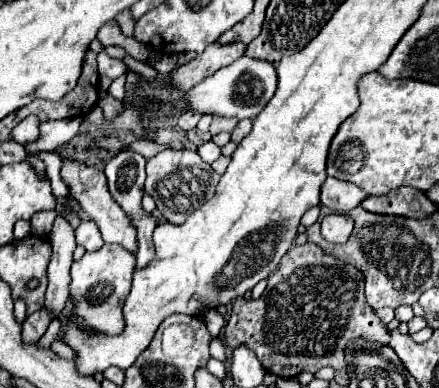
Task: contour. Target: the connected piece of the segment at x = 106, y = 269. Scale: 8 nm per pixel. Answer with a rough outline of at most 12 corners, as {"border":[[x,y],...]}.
{"border":[[116,244],[70,268],[76,320],[94,334],[124,330],[136,256]]}

